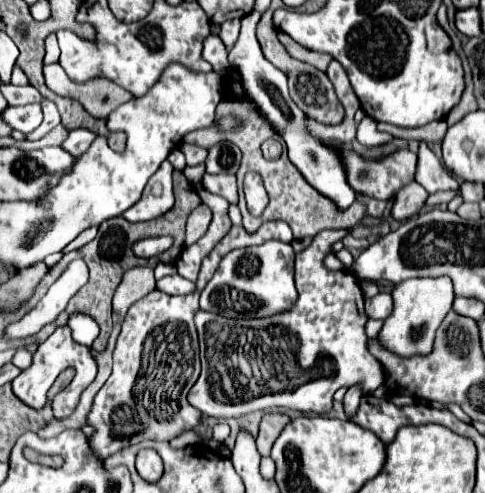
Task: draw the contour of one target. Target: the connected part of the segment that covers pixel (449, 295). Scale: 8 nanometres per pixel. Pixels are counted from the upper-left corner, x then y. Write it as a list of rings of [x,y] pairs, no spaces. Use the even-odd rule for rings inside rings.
[[[433,277],[433,279],[407,279],[393,289],[393,311],[383,321],[383,327],[377,335],[377,341],[383,349],[399,355],[399,357],[413,357],[413,355],[429,355],[435,341],[435,331],[439,329],[445,315],[451,311],[453,305],[453,285],[449,277]]]

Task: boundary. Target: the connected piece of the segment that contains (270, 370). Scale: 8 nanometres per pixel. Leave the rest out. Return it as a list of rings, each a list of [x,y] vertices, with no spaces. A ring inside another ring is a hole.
[[[327,229],[327,231],[321,231],[319,235],[313,237],[313,241],[297,253],[297,269],[295,269],[295,287],[297,287],[297,301],[295,301],[295,307],[291,307],[291,311],[283,311],[279,315],[271,315],[267,319],[225,319],[225,317],[219,317],[219,315],[213,315],[213,313],[205,313],[205,311],[199,311],[199,315],[195,315],[195,325],[197,325],[197,331],[199,331],[199,347],[201,347],[201,375],[197,379],[197,383],[191,387],[189,391],[189,403],[193,407],[197,407],[203,415],[209,415],[209,417],[217,417],[217,419],[227,419],[227,417],[241,417],[241,415],[247,415],[247,413],[253,413],[253,411],[259,411],[259,409],[271,409],[271,407],[285,407],[285,409],[297,409],[297,411],[303,411],[303,413],[327,413],[331,411],[333,407],[333,395],[339,387],[351,387],[355,383],[363,383],[365,387],[365,393],[373,393],[379,385],[383,384],[385,377],[383,377],[383,367],[369,351],[367,351],[367,335],[365,335],[365,321],[367,321],[367,315],[365,315],[364,301],[365,297],[355,275],[349,273],[349,271],[331,271],[323,265],[323,259],[331,253],[331,247],[335,241],[343,239],[347,235],[347,229]],[[245,357],[247,359],[247,365],[251,367],[251,379],[245,379],[241,375],[241,369],[239,369],[239,359]]]

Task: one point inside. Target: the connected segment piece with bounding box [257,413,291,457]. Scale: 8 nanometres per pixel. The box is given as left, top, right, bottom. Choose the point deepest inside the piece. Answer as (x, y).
(273, 423)

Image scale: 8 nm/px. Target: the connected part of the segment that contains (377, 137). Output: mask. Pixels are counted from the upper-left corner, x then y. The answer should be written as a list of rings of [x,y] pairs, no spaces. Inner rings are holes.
[[[363,117],[359,121],[359,125],[357,125],[357,139],[365,147],[375,147],[375,145],[383,145],[383,143],[391,141],[391,135],[377,131],[375,129],[375,121],[369,119],[369,117]]]

